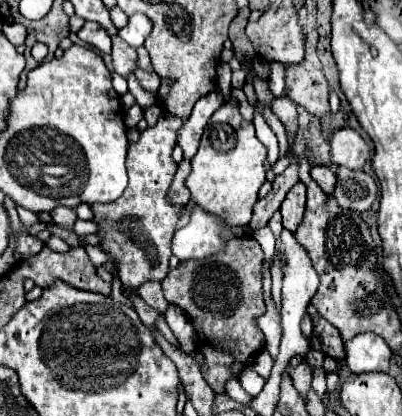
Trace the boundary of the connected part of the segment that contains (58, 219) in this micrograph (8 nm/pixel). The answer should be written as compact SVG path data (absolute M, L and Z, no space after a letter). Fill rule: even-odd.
M57 207L57 209L51 211L51 221L49 223L51 225L59 225L59 227L63 227L67 231L73 231L75 221L77 221L77 215L75 215L73 209L69 209L69 207Z

